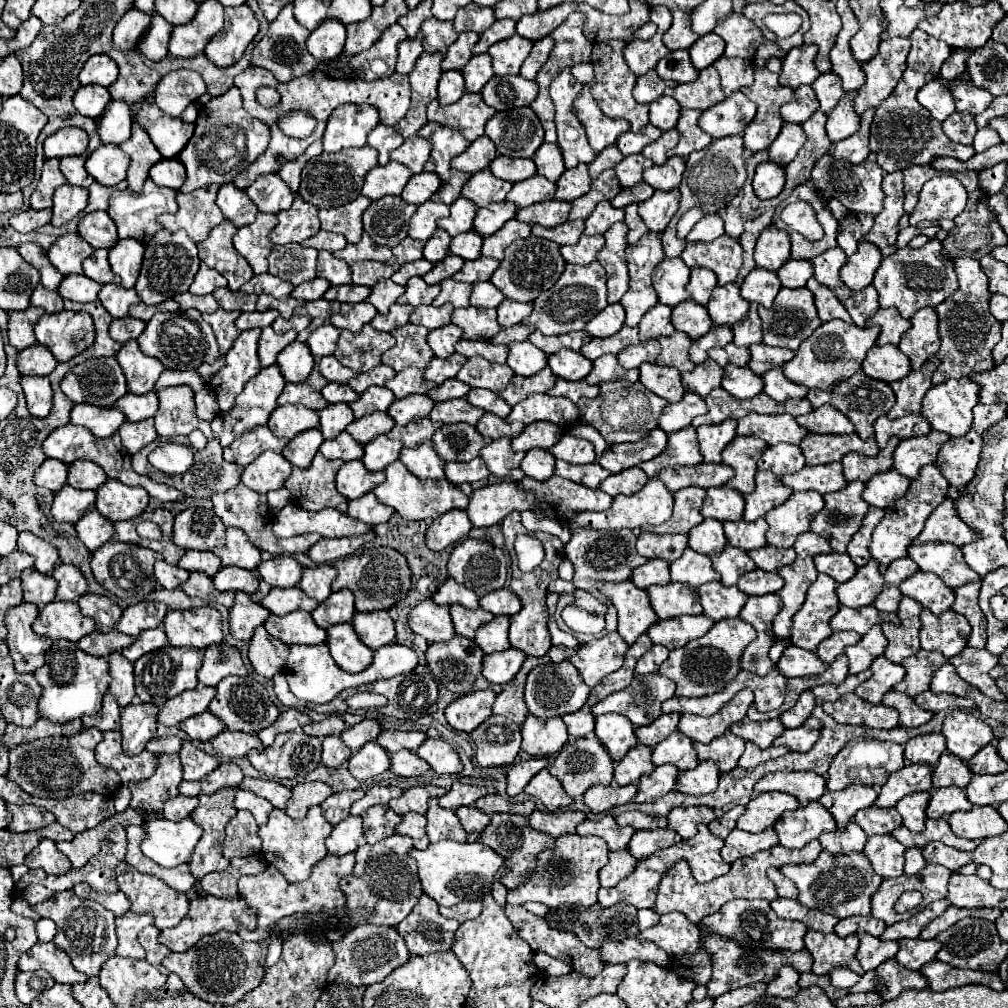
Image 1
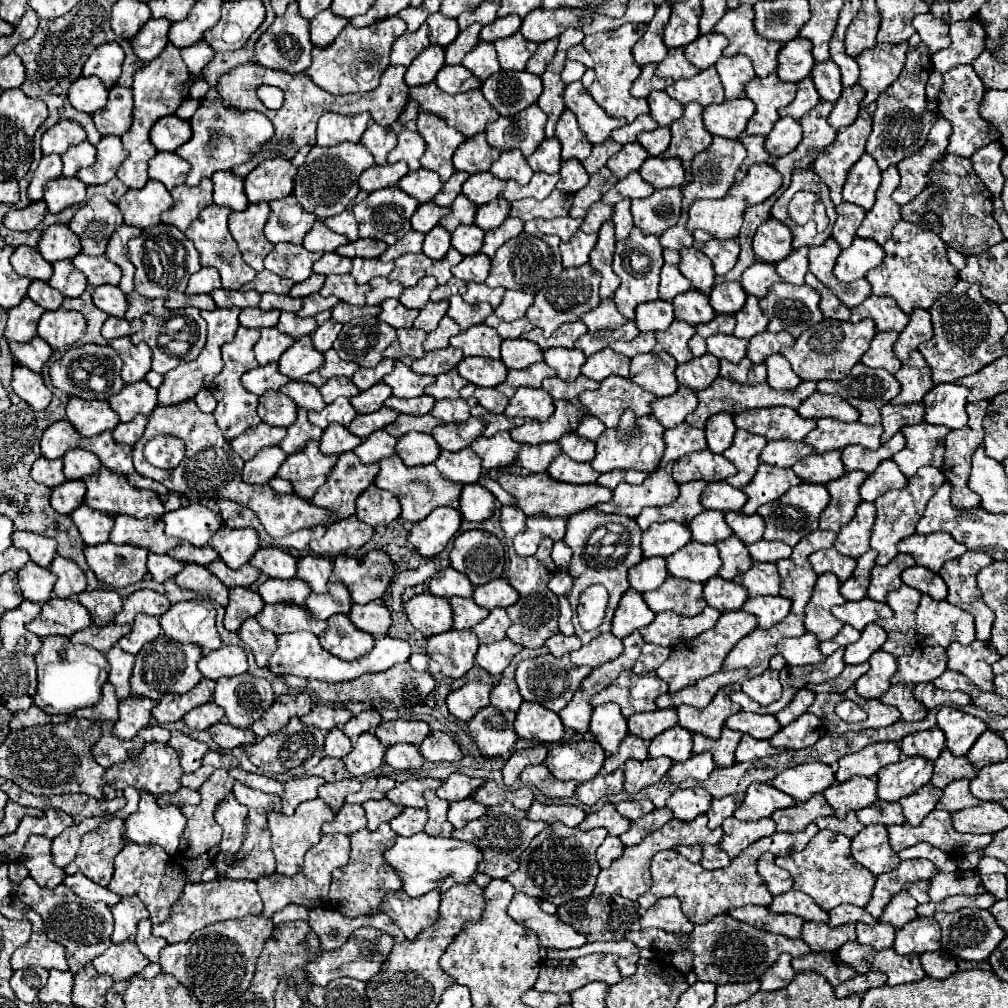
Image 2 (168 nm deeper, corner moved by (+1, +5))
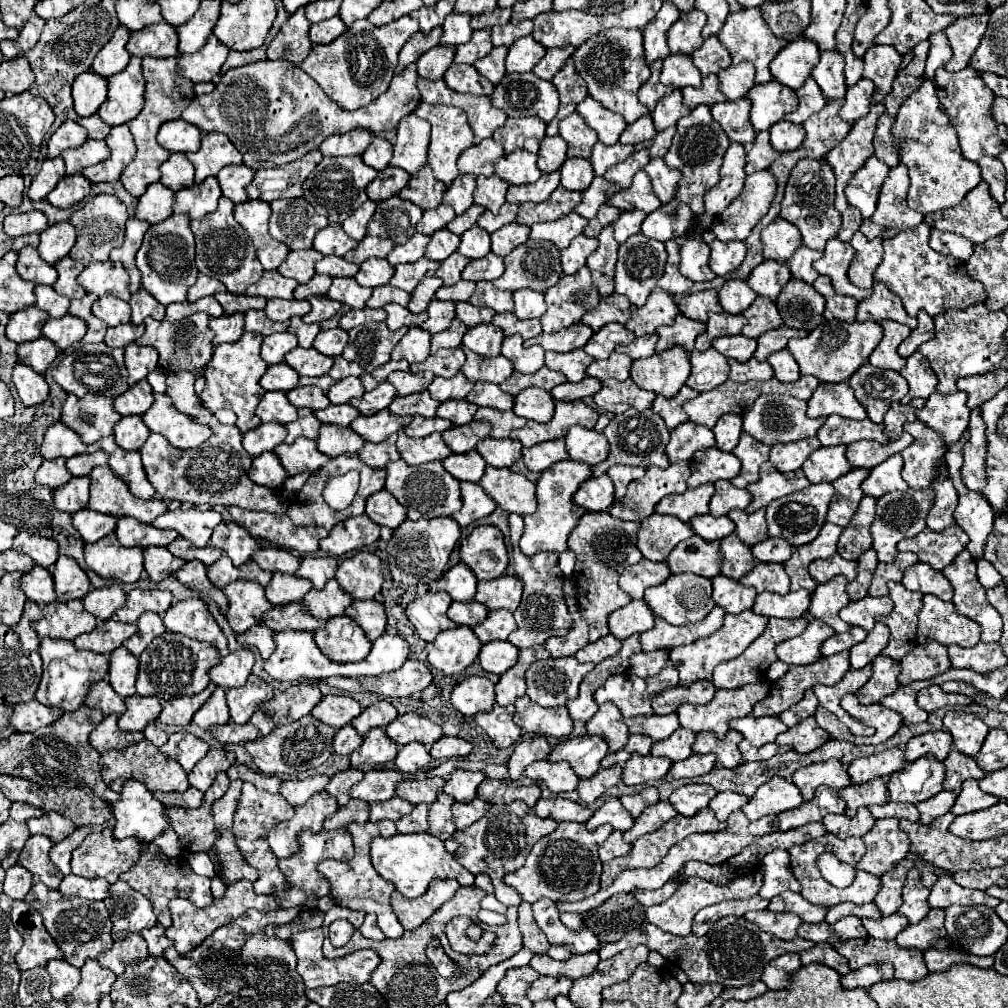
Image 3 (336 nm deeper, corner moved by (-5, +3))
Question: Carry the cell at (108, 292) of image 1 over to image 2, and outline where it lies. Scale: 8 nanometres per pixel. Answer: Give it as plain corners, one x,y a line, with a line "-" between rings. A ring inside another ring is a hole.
101,285
93,291
93,303
97,309
111,317
123,317
127,311
127,295
113,285

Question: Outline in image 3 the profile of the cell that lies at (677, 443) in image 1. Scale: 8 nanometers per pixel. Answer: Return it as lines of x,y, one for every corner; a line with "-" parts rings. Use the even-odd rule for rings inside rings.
687,421
671,431
671,441
667,443
665,451
667,451
669,461
677,463
683,459
689,461
695,451
707,449
713,445
715,445
715,437
713,437
711,429

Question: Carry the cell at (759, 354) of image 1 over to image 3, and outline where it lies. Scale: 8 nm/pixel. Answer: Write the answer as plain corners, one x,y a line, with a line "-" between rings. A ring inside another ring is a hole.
783,325
777,327
777,329
771,329
771,331
763,333
763,335
757,339
755,359
765,361
771,353
785,349
789,339
801,339
801,337
805,337
805,335
807,335
805,331
795,331
795,329
791,329
791,327
783,327

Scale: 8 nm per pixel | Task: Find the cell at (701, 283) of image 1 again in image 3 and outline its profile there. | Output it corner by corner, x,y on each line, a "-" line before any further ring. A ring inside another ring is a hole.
703,239
681,245
679,271
691,281
713,281
717,277
709,267
709,245

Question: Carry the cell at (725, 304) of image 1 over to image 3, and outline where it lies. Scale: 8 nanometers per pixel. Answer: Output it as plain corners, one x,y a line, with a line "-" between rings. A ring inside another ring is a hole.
739,279
727,281
719,291
719,303
727,313
743,313
755,301
755,297
755,291
751,291
751,287

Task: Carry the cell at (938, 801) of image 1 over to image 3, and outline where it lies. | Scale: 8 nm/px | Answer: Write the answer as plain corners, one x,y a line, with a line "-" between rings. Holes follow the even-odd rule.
967,779
963,783
963,789
961,789
955,805
951,807
951,813
953,815
963,815
963,813
971,813
971,811
981,811
981,809
987,809
995,803
999,803
999,799
983,793
975,779

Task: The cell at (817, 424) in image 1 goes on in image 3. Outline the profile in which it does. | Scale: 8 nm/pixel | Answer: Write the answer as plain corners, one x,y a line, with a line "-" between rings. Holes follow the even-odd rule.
847,381
843,383
819,383
811,399
807,401
807,415
815,417
829,417
833,413
849,419
867,419
865,409
855,399

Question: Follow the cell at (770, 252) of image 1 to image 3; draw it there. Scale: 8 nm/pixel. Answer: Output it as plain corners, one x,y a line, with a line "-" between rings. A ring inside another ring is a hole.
775,219
761,231
763,257
785,263
801,245
801,233
795,225
783,219

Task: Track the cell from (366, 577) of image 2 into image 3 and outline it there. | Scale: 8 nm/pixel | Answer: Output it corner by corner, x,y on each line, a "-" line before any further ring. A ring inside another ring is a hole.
357,551
339,565
335,579
353,599
375,599
385,581
381,559
369,551

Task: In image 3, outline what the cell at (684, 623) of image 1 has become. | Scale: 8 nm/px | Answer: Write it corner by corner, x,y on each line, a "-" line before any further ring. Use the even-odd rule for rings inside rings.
715,607
701,623
691,623
683,627
675,627
667,623
663,617
655,619
655,627
651,631
645,631
639,635
643,651
655,651
655,649
673,649
681,645
695,643
703,637
711,637
715,631
719,631
723,623
725,611
721,607

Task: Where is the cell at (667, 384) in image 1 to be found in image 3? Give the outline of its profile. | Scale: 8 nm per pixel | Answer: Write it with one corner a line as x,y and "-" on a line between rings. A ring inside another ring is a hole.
681,347
655,353
653,357
633,361
631,379
641,389
663,397
673,397
685,385
689,375
689,353

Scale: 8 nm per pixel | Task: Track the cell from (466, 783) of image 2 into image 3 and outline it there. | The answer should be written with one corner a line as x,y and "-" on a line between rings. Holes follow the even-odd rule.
455,769
449,777
449,781
443,785
443,791
447,795
451,795
455,801
463,801
469,803
475,799
477,787
479,783
485,779
485,773
479,771
463,771
463,769

